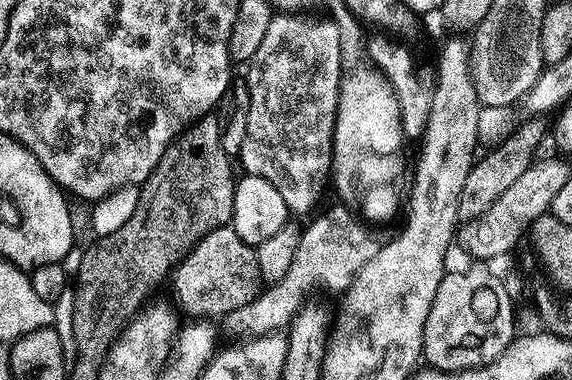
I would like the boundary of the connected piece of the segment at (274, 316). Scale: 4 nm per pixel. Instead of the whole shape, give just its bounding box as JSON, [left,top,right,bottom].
[228,206,380,337]

